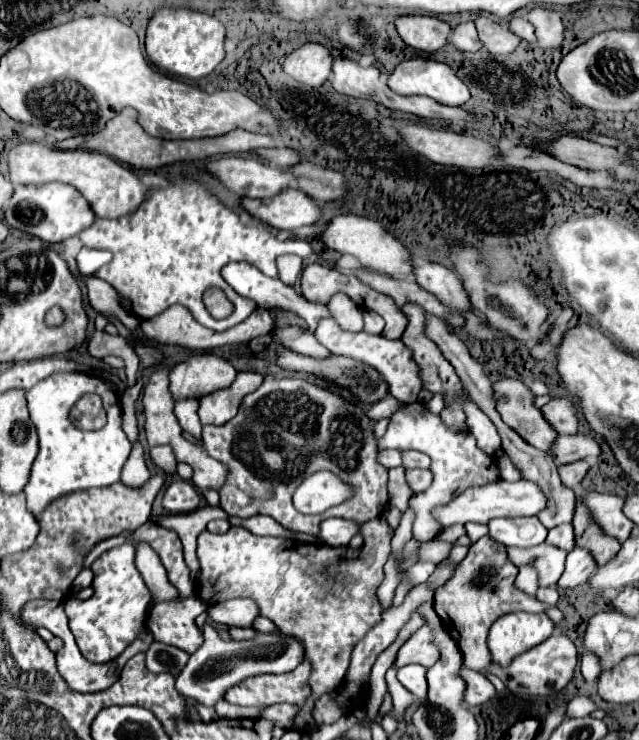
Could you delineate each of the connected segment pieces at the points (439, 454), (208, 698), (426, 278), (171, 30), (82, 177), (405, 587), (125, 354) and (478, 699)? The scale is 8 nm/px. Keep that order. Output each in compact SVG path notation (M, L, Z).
M419 401L409 403L391 415L387 433L377 441L377 445L379 445L379 449L399 449L399 451L417 449L417 451L429 455L433 461L433 465L431 465L433 485L425 493L413 495L409 499L409 509L415 513L413 537L421 543L435 539L441 531L439 521L433 517L435 507L447 505L451 499L459 497L461 491L465 491L473 485L501 481L501 471L499 471L495 457L491 457L489 453L485 453L477 447L477 439L473 437L471 431L457 431L457 429L447 427L443 423L441 415L427 411L427 407Z
M205 623L203 628L204 643L189 657L185 669L179 673L175 687L177 691L195 703L205 707L215 707L215 703L223 697L223 693L247 679L261 673L289 673L305 659L305 647L295 637L287 637L283 633L259 633L249 641L223 641L215 629Z
M425 263L423 267L415 265L413 275L423 289L437 295L445 305L461 311L469 309L469 297L459 277L447 267L439 267L437 263Z
M161 9L149 21L145 49L161 71L187 79L203 79L223 61L223 41L225 27L215 17L189 9Z
M25 141L9 151L7 167L9 167L9 179L17 185L43 185L43 183L57 181L75 187L89 201L97 217L115 219L127 215L127 211L129 213L135 211L147 195L147 187L133 175L133 171L125 169L105 153L83 151L83 149L61 151L61 149L47 147L45 143Z
M421 563L421 565L413 565L411 569L407 569L405 579L401 581L401 585L399 585L397 591L395 591L395 597L393 597L391 607L395 607L397 603L403 601L403 597L405 597L407 591L409 591L409 587L415 587L415 585L421 583L421 581L427 581L433 571L435 571L435 565L433 565L433 563Z
M93 331L93 335L87 341L87 349L93 357L103 359L105 355L121 355L125 359L127 369L127 383L135 385L139 375L139 357L135 349L121 337L121 335L109 335L105 331Z
M463 667L461 675L467 681L467 691L465 691L465 703L467 705L471 705L471 707L483 705L483 703L487 703L489 699L493 699L497 695L493 683L483 673Z

